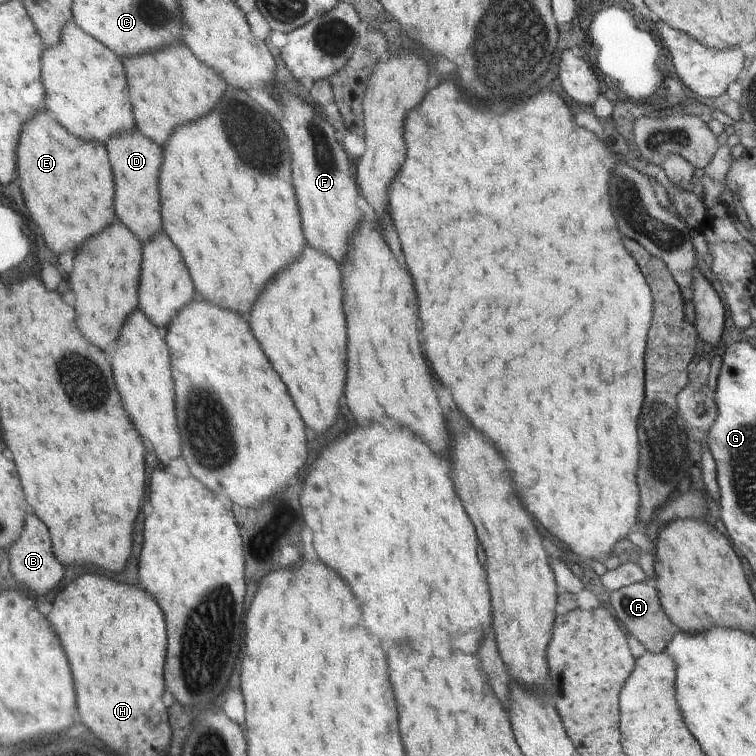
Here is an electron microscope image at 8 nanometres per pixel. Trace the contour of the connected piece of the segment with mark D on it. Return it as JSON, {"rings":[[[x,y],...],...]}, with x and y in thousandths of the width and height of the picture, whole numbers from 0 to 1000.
{"rings":[[[183,172],[172,177],[156,177],[151,185],[143,185],[146,212],[151,212],[151,233],[156,233],[156,265],[151,265],[151,275],[156,275],[156,288],[164,296],[177,302],[177,310],[196,317],[212,304],[212,257],[209,257],[209,230],[214,220],[214,196],[201,185],[188,180]]]}

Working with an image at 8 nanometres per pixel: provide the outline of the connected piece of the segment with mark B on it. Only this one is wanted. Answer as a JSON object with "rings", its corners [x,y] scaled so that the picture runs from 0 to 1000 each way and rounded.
{"rings":[[[40,677],[36,683],[36,689],[21,718],[15,725],[15,754],[22,767],[26,767],[37,774],[42,783],[49,788],[66,783],[69,778],[74,778],[85,759],[87,759],[87,751],[85,746],[77,741],[74,730],[71,730],[71,717],[69,717],[69,706],[66,706],[66,698],[45,680]]]}

